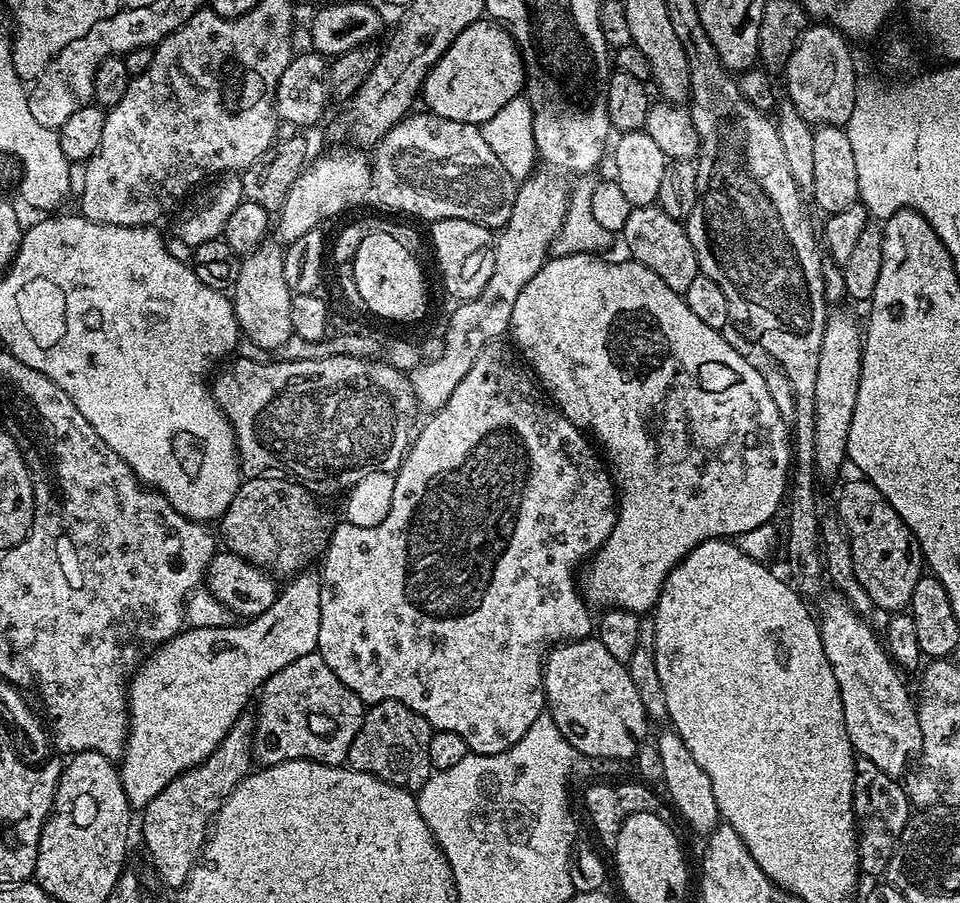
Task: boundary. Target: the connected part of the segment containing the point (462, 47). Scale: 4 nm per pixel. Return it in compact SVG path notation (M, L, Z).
M481 18L469 28L464 28L454 38L454 42L442 54L439 62L433 66L424 80L422 100L425 100L427 111L443 120L457 120L463 124L483 126L506 102L517 99L524 87L524 63L520 60L520 49L516 47L511 32L496 22Z

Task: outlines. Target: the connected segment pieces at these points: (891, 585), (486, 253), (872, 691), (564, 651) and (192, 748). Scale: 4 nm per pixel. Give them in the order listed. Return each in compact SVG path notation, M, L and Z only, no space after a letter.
M855 478L848 480L840 488L840 501L837 502L835 511L838 513L844 529L850 538L850 550L854 558L854 574L858 582L862 582L862 590L870 594L873 605L877 609L881 608L884 614L895 614L905 611L914 594L914 586L918 586L918 578L925 571L926 561L920 551L920 543L916 540L916 535L909 530L906 522L886 502L882 490L874 486L866 478Z
M446 218L431 221L432 248L436 251L436 264L440 267L440 276L444 279L444 288L453 296L453 301L472 300L482 294L482 286L490 282L494 266L494 236L489 229L474 220Z
M831 595L819 601L818 623L826 658L838 682L838 694L842 694L846 734L863 759L874 762L884 773L901 777L907 764L911 760L913 763L922 751L922 730L913 693L911 696L900 681L901 673L888 657L877 629L875 632L843 596Z
M598 638L564 642L547 653L544 699L558 730L562 730L581 757L631 761L645 743L650 721L628 673L628 665L613 658Z
M305 570L293 575L288 582L290 584L286 585L285 588L283 585L282 591L277 595L276 601L270 606L270 610L266 610L261 616L254 616L247 622L240 622L235 626L223 628L189 627L187 630L180 631L174 638L167 640L165 644L159 645L151 654L145 655L140 667L132 673L132 679L128 681L128 739L124 741L124 755L118 761L122 790L133 809L142 810L153 798L158 794L162 794L162 790L166 790L166 786L170 786L170 782L174 782L174 778L178 778L183 772L198 766L206 757L214 754L214 750L220 745L222 738L226 738L226 734L234 726L234 722L239 716L245 715L247 708L244 707L247 706L248 699L251 696L253 699L257 695L258 689L263 685L264 681L271 678L274 674L278 674L278 670L290 666L290 662L317 651L318 626L322 626L322 598L320 597L322 576L319 571L312 571Z

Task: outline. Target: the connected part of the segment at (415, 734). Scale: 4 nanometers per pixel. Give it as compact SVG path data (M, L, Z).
M383 700L371 705L365 711L364 721L354 734L354 742L350 742L350 750L346 761L347 767L355 772L365 772L393 784L406 788L409 792L419 793L420 787L432 777L433 766L430 762L431 728L410 706L402 706L397 700Z

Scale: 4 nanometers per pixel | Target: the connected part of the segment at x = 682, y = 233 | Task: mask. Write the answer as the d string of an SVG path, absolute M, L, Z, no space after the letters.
M633 208L626 218L622 239L628 247L627 255L635 263L654 270L654 274L658 274L658 278L662 278L670 290L683 294L690 282L700 274L698 258L694 254L694 246L690 246L687 227L681 221L670 218L670 214L660 208Z

